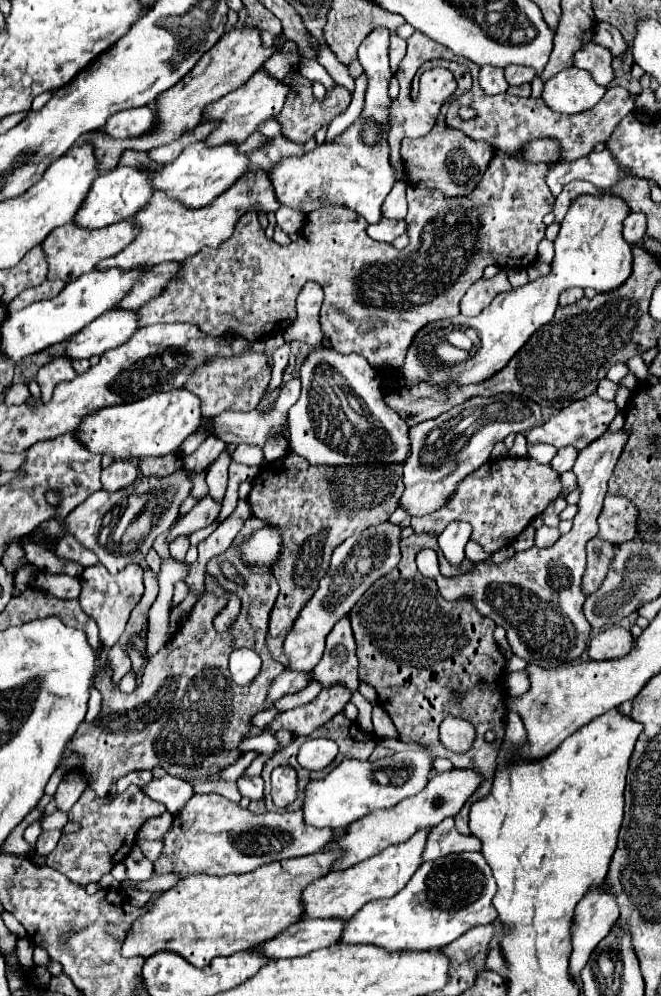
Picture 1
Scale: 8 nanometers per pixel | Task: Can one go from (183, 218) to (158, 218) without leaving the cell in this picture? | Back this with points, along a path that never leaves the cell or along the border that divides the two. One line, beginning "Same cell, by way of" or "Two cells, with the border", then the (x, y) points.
Same cell, by way of (170, 220)

